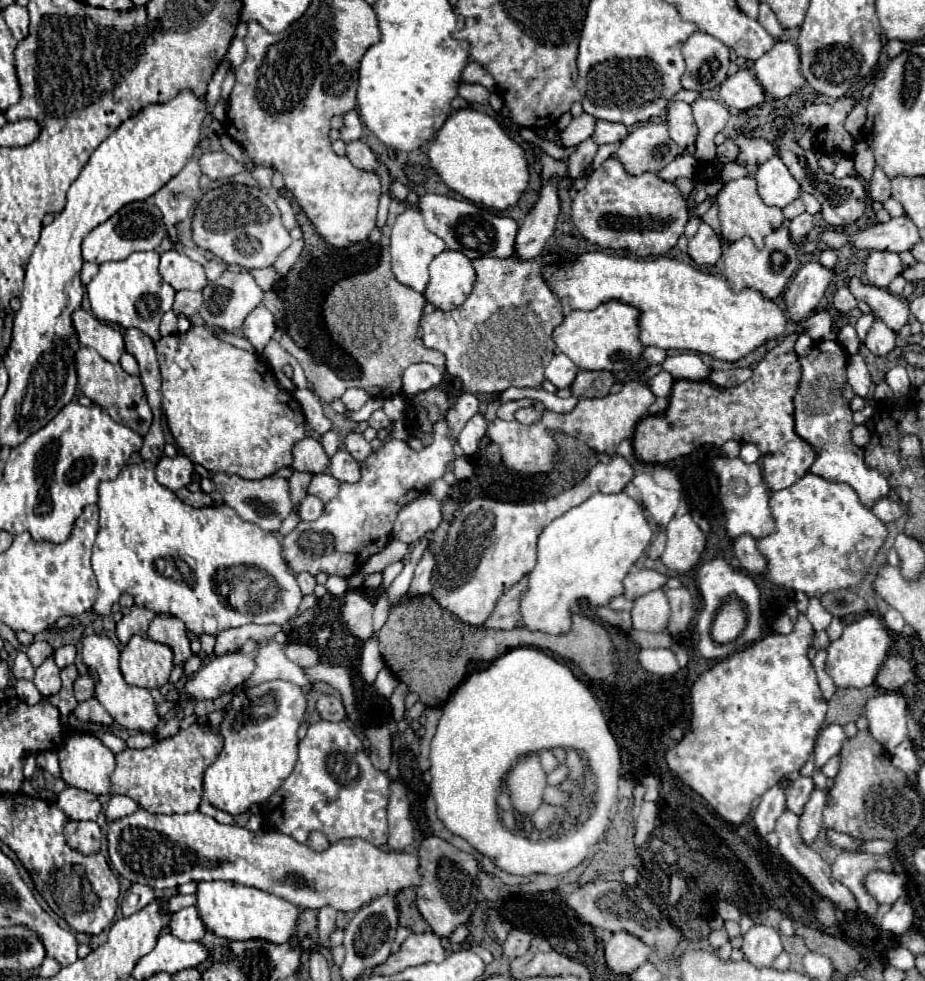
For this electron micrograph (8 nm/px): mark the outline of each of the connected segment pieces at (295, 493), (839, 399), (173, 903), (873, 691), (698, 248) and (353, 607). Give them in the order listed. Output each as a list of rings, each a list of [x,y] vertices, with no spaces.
[[[294,472],[290,476],[290,494],[292,494],[294,506],[298,506],[302,502],[302,498],[306,498],[310,478],[312,478],[312,472]]]
[[[816,342],[810,354],[800,358],[802,380],[798,394],[794,396],[796,434],[806,440],[816,452],[816,460],[810,466],[810,472],[826,480],[850,484],[856,490],[860,502],[870,508],[874,506],[874,502],[878,502],[878,498],[886,498],[890,488],[886,478],[880,476],[878,470],[866,468],[864,450],[854,446],[850,440],[850,430],[854,426],[852,410],[842,396],[842,386],[846,384],[846,360],[848,352],[836,342]]]
[[[176,894],[170,898],[168,904],[164,904],[162,910],[168,910],[168,912],[178,912],[180,908],[186,908],[186,906],[194,906],[196,898],[194,894]]]
[[[868,686],[868,688],[842,688],[836,690],[836,694],[832,696],[832,700],[828,702],[828,714],[826,720],[822,724],[822,728],[826,728],[828,724],[846,724],[846,722],[854,722],[858,716],[864,714],[864,704],[870,696],[876,696],[878,688],[876,686]]]
[[[700,224],[698,234],[688,242],[688,256],[696,260],[698,266],[712,266],[720,258],[720,238],[708,224]]]
[[[358,590],[346,592],[342,618],[360,640],[368,640],[372,636],[372,604]]]

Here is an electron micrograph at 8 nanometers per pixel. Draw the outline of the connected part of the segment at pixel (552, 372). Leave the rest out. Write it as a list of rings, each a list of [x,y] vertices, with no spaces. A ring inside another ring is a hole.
[[[558,354],[552,358],[552,362],[546,368],[546,378],[556,386],[556,388],[568,388],[576,374],[578,374],[578,366],[574,366],[574,362],[570,362],[570,358],[566,358],[566,354]]]

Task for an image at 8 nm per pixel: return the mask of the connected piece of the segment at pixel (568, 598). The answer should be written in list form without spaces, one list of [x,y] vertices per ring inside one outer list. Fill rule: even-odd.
[[[594,494],[580,506],[552,520],[538,538],[538,560],[528,572],[528,586],[520,596],[520,626],[526,630],[542,630],[546,634],[566,634],[570,618],[580,610],[580,600],[596,606],[608,606],[612,598],[624,594],[622,580],[650,544],[652,530],[642,506],[628,494]]]

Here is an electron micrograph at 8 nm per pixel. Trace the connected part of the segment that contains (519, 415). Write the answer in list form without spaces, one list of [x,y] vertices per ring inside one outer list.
[[[530,406],[530,408],[520,408],[516,410],[516,420],[522,424],[532,424],[542,416],[542,406]]]

